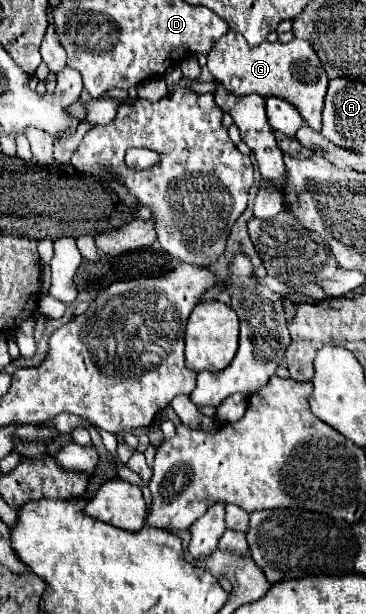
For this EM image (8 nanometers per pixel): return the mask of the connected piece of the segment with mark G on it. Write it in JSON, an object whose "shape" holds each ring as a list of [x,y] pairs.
{"shape":[[[229,30],[213,44],[207,68],[215,76],[215,80],[221,82],[229,92],[239,96],[259,94],[263,98],[267,96],[283,98],[303,114],[307,126],[311,126],[317,132],[321,130],[321,110],[329,78],[323,70],[319,56],[311,48],[311,44],[307,44],[307,40],[293,38],[287,44],[265,40],[259,46],[251,48],[243,40],[243,36],[237,38],[237,34]]]}

